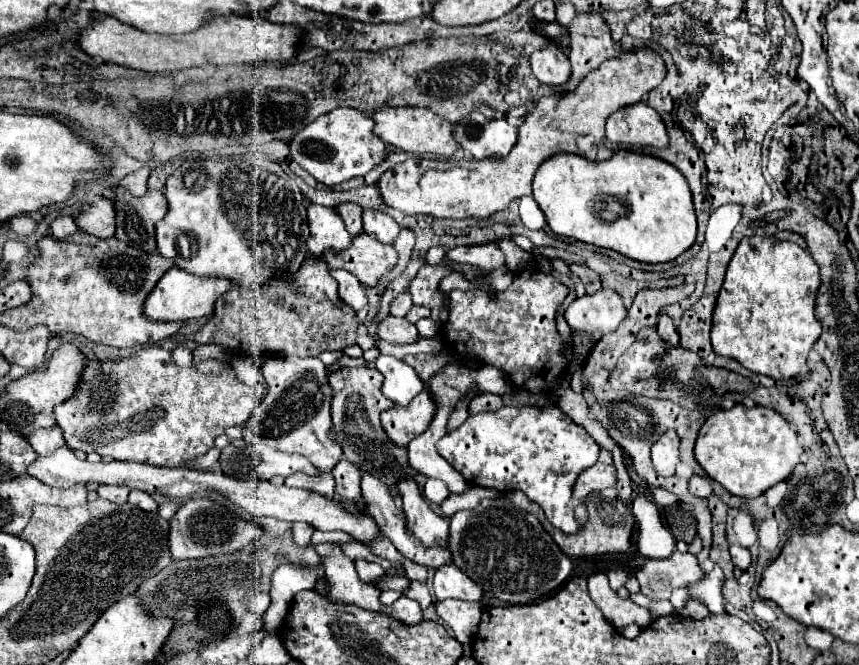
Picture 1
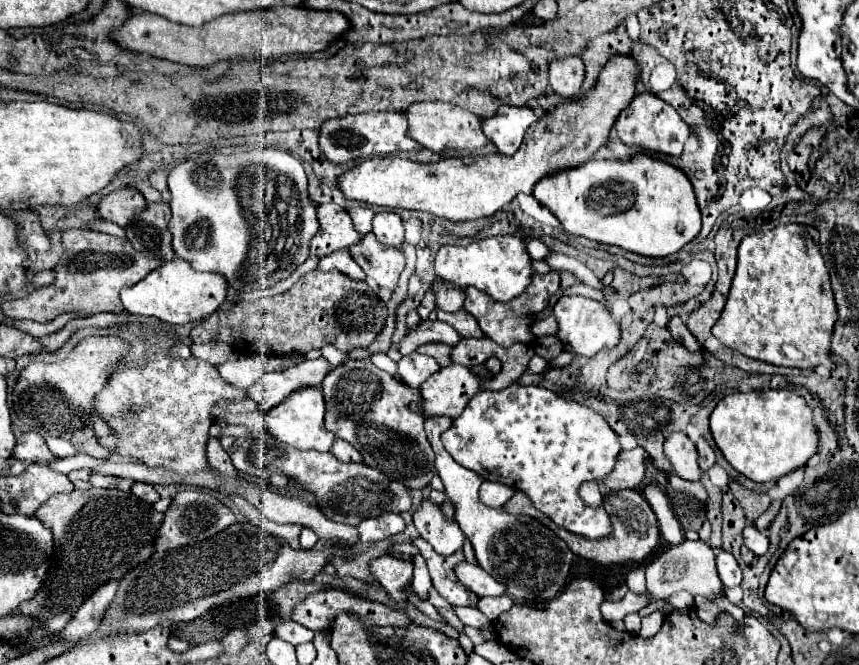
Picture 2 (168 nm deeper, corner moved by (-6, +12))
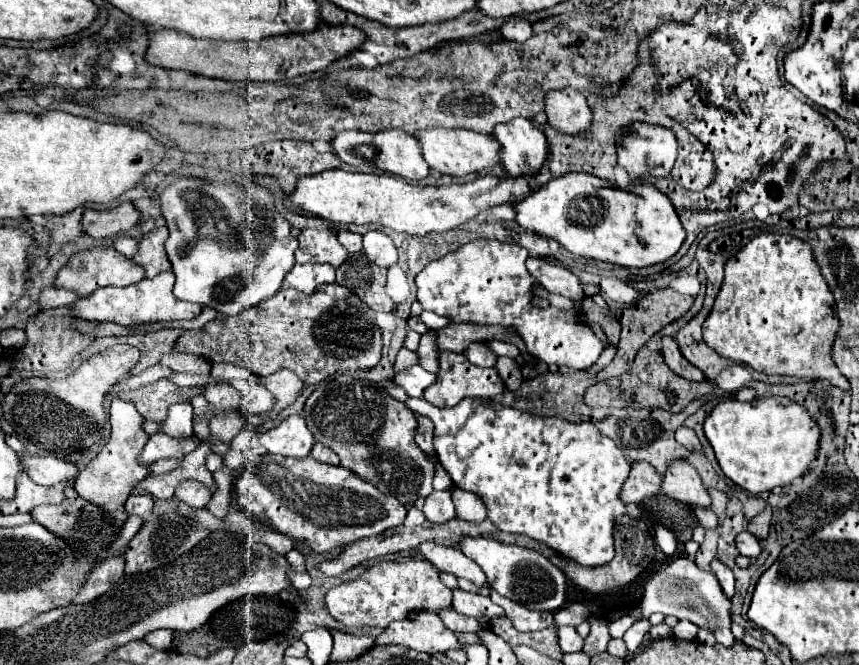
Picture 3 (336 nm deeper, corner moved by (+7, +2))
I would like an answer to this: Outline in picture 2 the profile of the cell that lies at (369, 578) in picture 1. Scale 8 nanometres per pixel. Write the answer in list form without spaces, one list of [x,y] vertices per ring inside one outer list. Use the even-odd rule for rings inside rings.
[[[385,554],[385,556],[371,560],[369,570],[375,576],[375,580],[387,590],[387,594],[391,598],[395,598],[399,604],[407,600],[403,594],[403,588],[409,586],[411,578],[413,578],[411,560],[403,560],[403,558]]]

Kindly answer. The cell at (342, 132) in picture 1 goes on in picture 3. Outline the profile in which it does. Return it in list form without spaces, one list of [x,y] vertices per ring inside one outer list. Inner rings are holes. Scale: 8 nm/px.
[[[386,130],[386,132],[342,132],[342,136],[334,138],[334,148],[340,160],[346,164],[354,164],[356,160],[364,160],[378,168],[380,172],[396,174],[410,180],[424,180],[430,174],[430,166],[422,158],[422,148],[418,140],[402,130]]]

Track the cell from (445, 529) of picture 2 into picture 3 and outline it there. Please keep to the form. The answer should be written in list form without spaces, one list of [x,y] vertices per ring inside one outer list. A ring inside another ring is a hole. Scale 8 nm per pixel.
[[[426,542],[426,544],[422,544],[420,552],[440,572],[454,574],[456,578],[466,578],[466,580],[474,582],[478,588],[482,588],[486,584],[486,576],[484,576],[482,568],[474,560],[466,558],[460,548],[446,548],[446,546],[438,546],[434,542]]]

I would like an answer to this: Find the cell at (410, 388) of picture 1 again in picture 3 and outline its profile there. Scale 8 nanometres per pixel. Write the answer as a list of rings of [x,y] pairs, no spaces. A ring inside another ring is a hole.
[[[410,366],[408,370],[396,374],[394,382],[398,386],[402,386],[408,392],[408,396],[420,398],[424,394],[424,390],[436,382],[436,374],[424,370],[422,366]]]

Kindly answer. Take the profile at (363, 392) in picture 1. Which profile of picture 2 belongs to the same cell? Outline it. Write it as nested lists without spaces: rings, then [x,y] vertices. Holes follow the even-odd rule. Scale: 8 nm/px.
[[[351,358],[333,368],[321,386],[327,404],[327,430],[355,446],[367,466],[375,466],[375,470],[403,482],[407,488],[425,488],[431,482],[435,468],[433,450],[423,430],[425,418],[407,410],[409,402],[419,400],[417,390],[411,390],[369,360]]]

